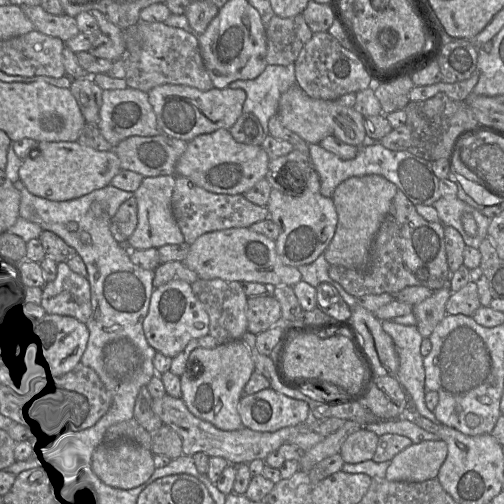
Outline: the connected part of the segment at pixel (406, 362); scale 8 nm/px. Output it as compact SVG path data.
M382 321L383 330L391 336L399 358L396 379L404 389L411 406L423 417L439 423L425 403L425 369L420 348L423 340L416 326Z

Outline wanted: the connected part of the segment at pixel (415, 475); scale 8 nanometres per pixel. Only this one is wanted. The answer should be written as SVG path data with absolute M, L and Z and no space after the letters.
M441 439L412 444L390 461L385 478L405 482L437 478L447 454L448 446Z

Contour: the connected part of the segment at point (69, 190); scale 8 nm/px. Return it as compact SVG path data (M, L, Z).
M38 142L18 170L19 181L33 195L51 201L68 201L109 185L121 170L117 154L98 151L75 142Z

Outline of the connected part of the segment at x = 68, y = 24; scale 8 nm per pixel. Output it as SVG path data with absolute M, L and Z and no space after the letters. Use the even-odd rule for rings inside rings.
M21 5L23 12L33 23L36 31L57 37L66 42L80 33L75 17L57 16L46 12L40 5Z

